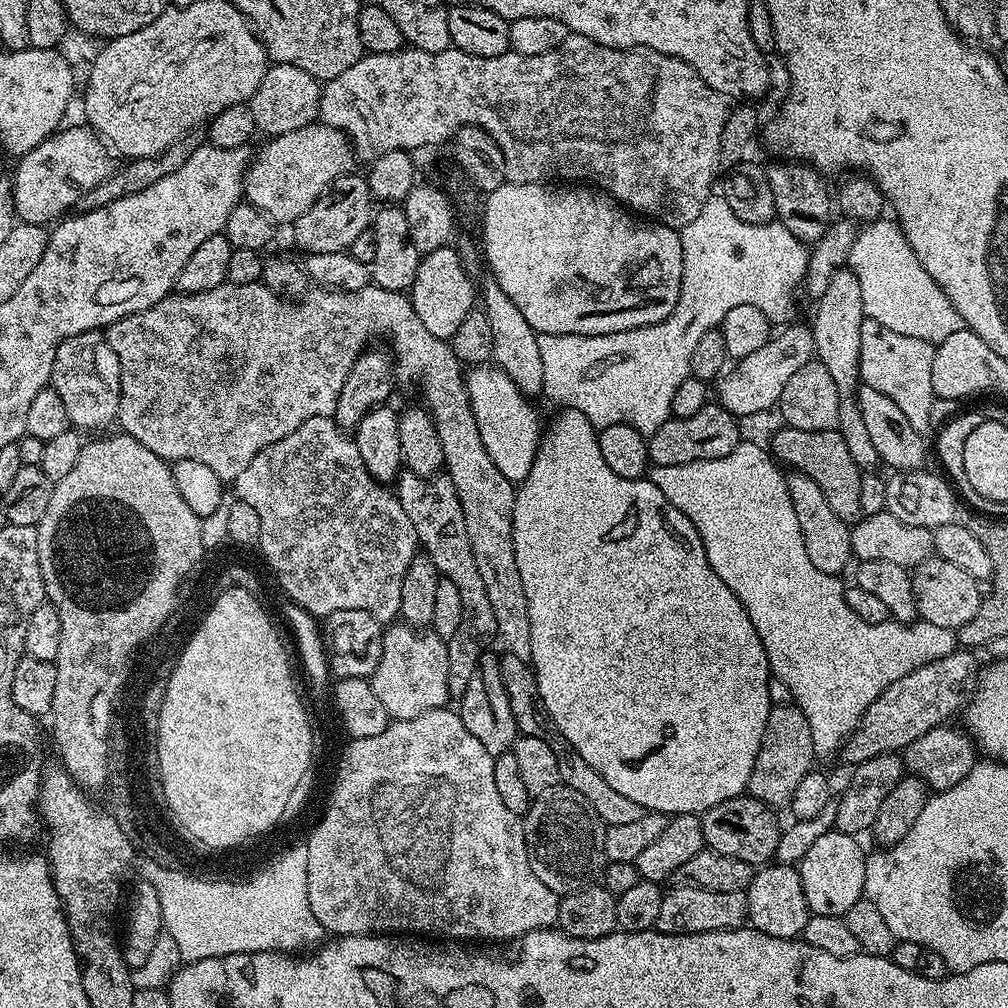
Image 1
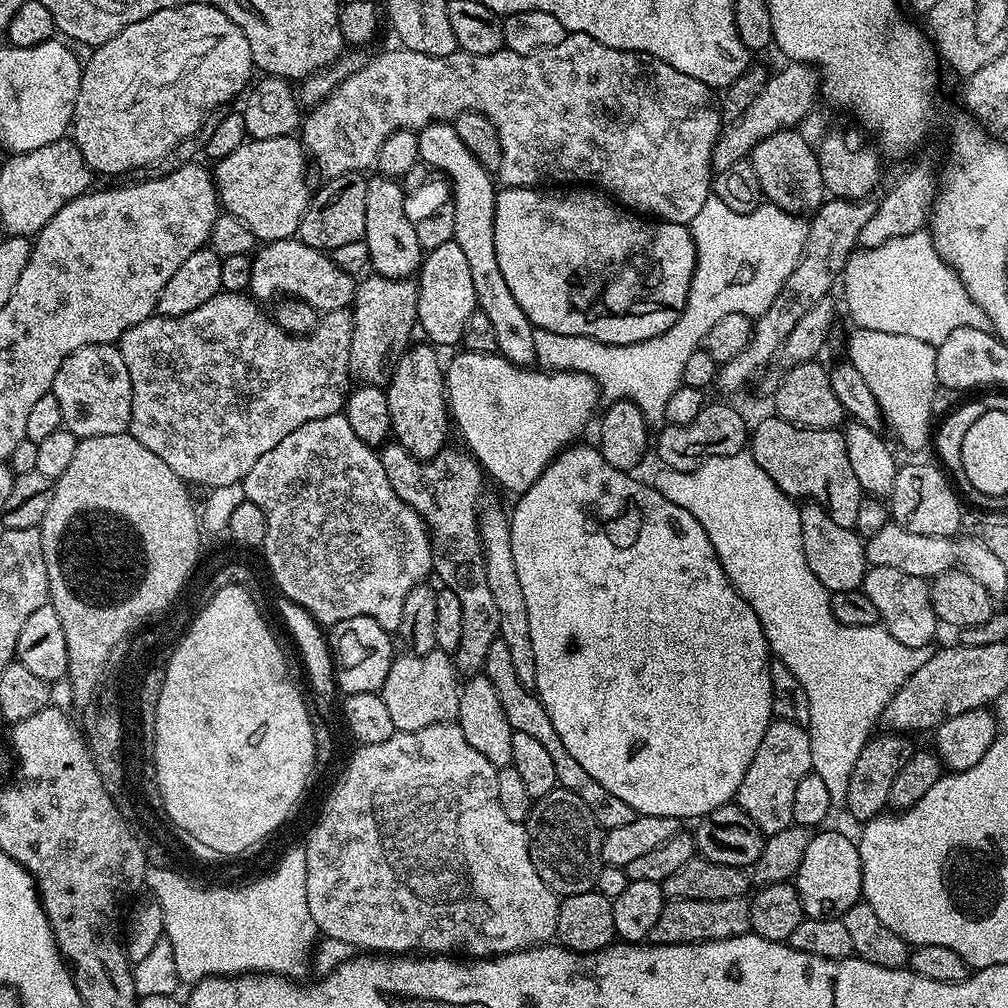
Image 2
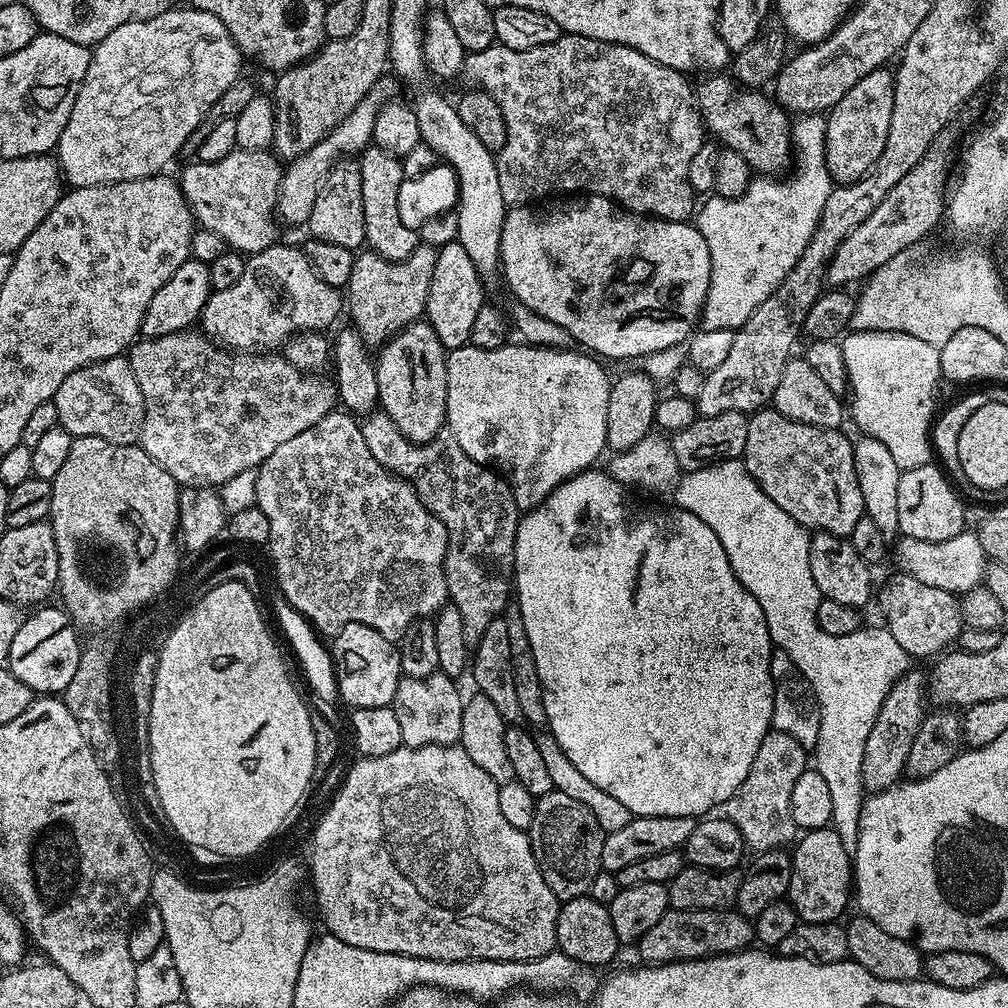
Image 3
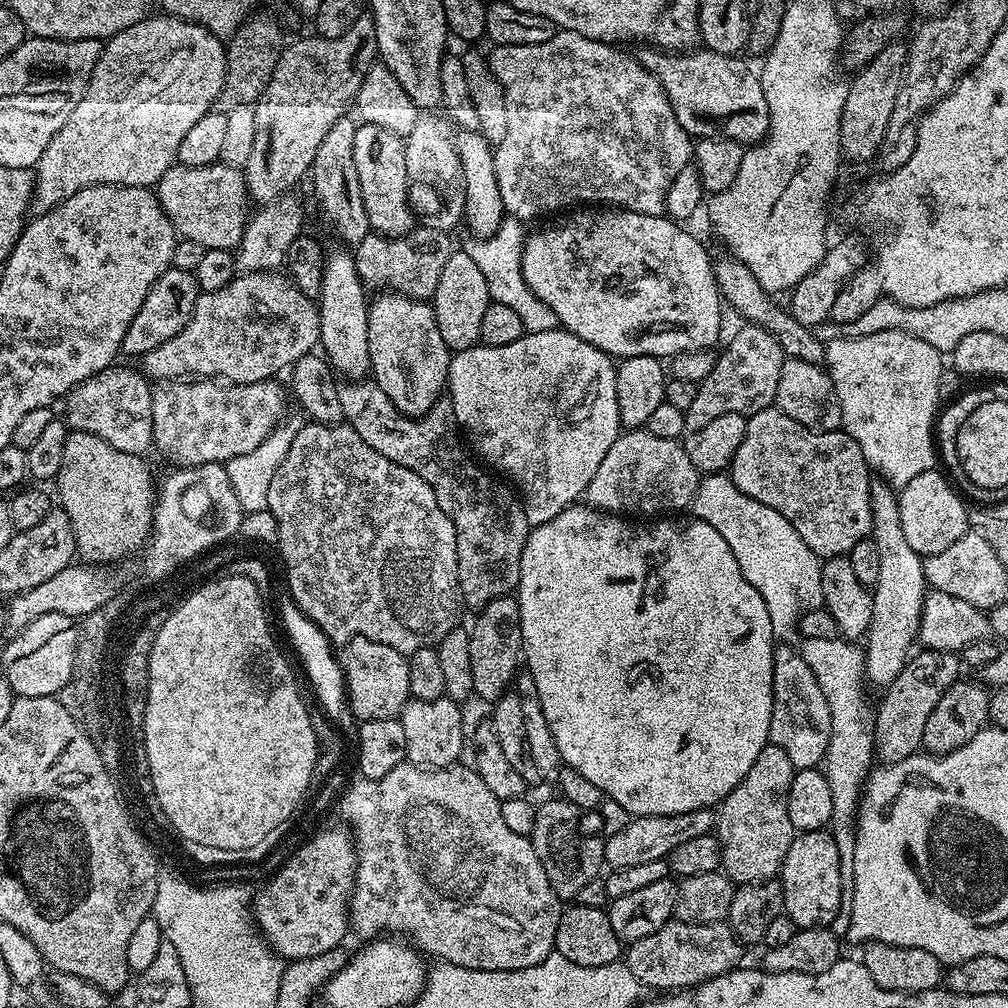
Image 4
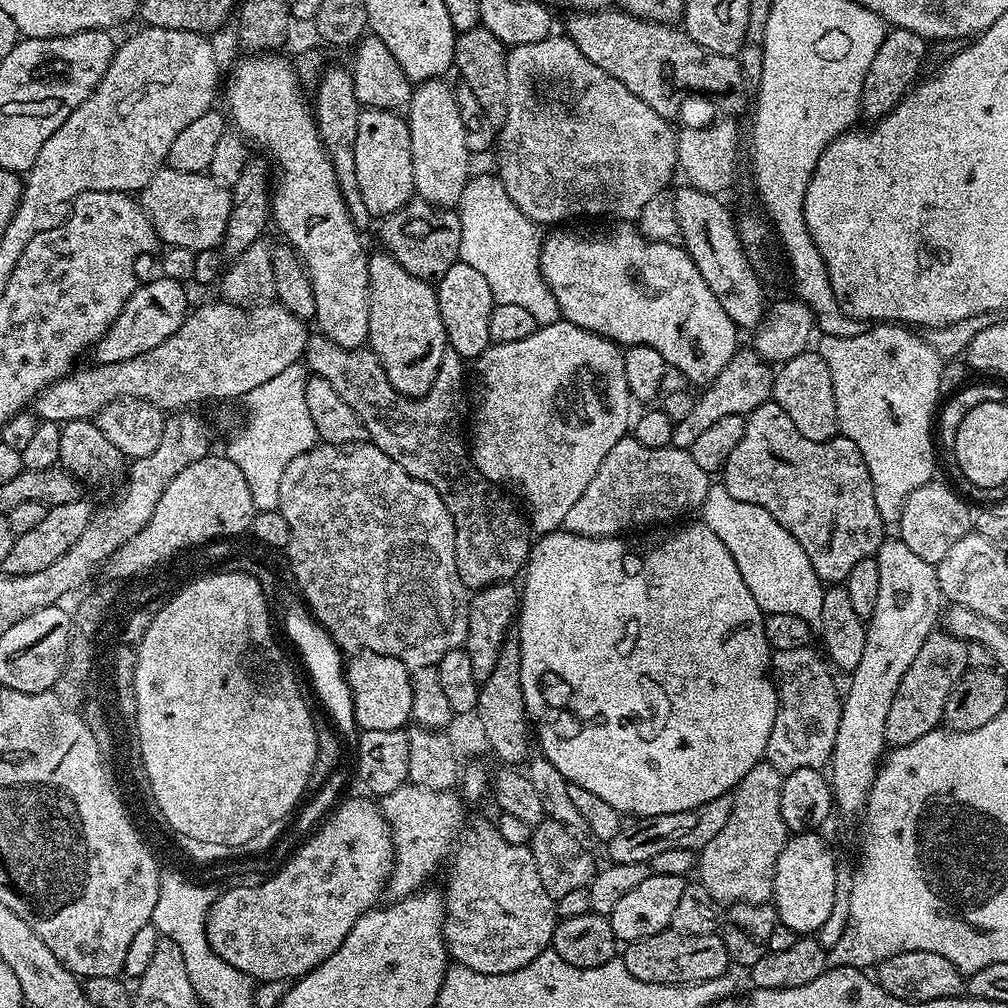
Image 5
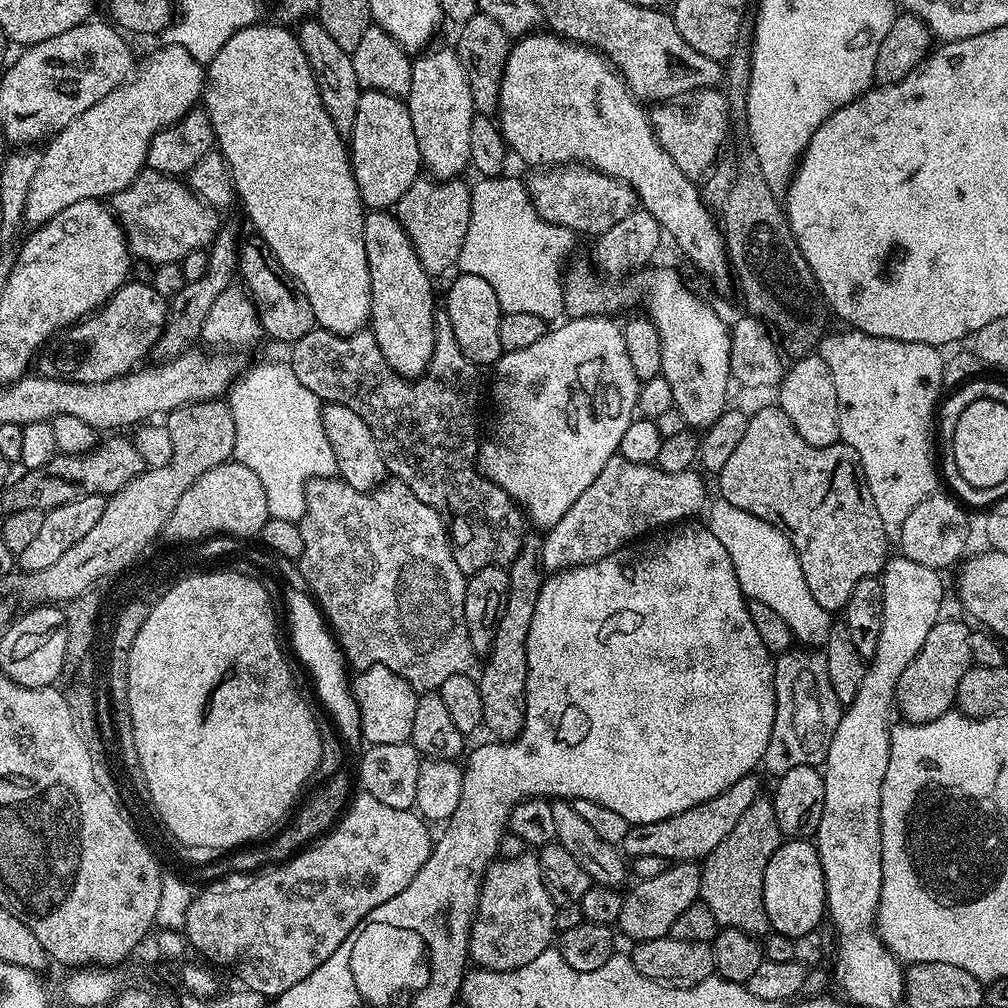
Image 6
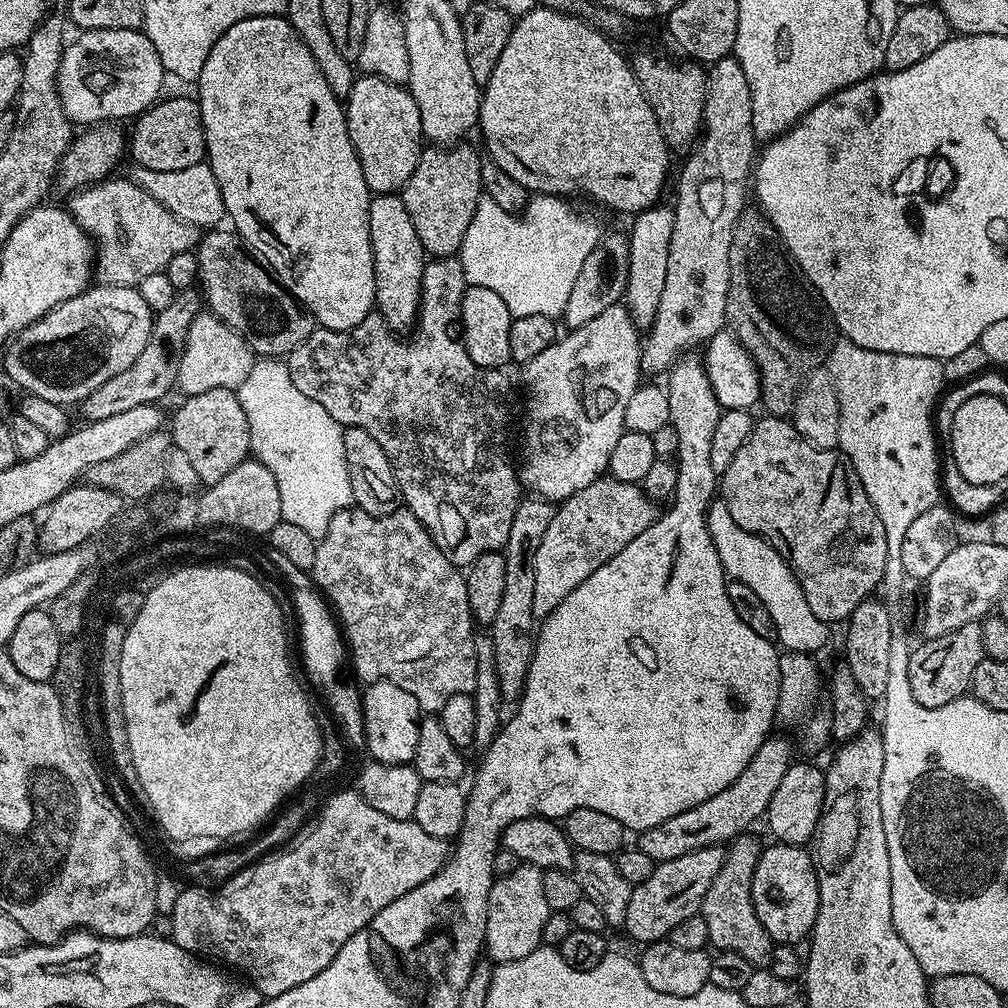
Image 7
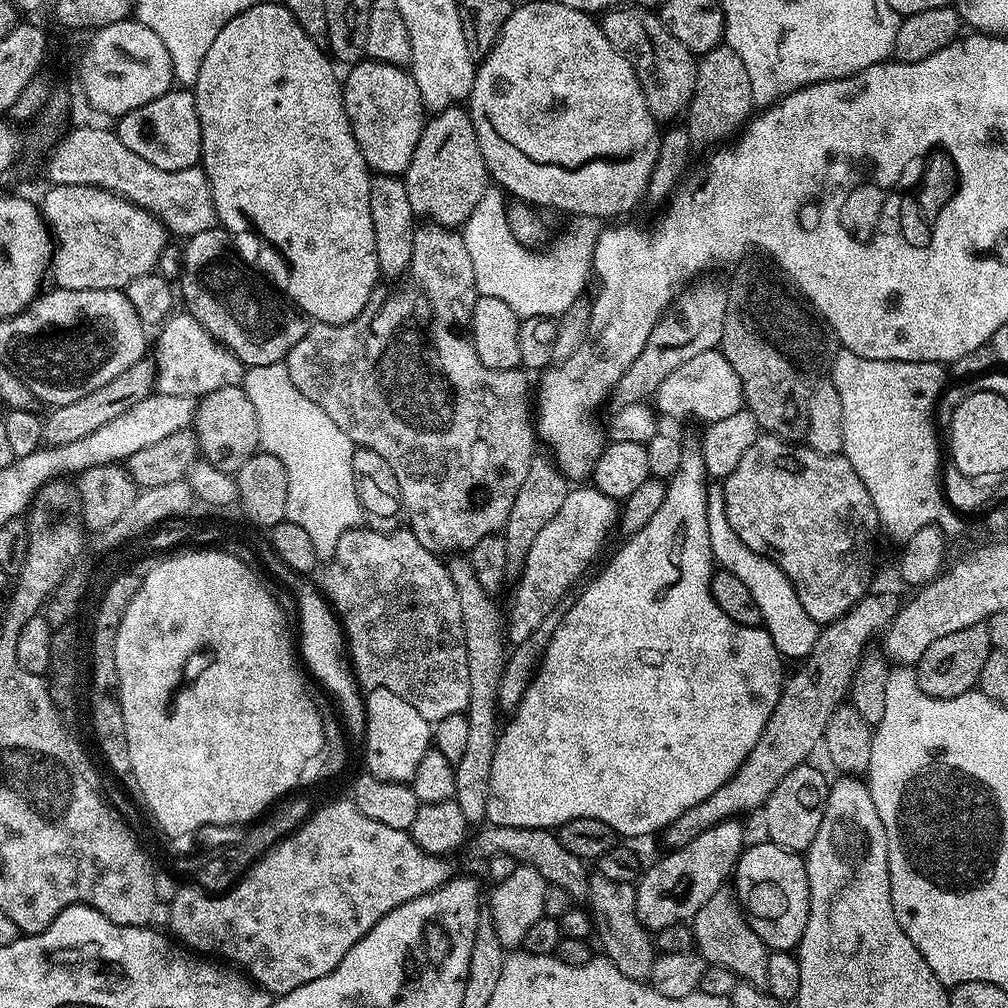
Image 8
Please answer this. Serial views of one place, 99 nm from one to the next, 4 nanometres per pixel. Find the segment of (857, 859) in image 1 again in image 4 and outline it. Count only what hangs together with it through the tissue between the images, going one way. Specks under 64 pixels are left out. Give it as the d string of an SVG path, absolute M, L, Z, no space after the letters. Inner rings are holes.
M831 831L797 832L790 842L790 850L786 850L778 881L784 892L784 912L796 923L797 929L831 926L842 902L838 846Z

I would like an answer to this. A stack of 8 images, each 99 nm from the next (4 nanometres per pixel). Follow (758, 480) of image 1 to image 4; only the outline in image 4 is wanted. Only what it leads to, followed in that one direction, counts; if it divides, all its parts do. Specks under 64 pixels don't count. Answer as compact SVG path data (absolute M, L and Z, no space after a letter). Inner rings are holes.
M728 474L705 475L696 488L690 508L696 511L693 512L695 519L714 526L714 530L722 534L734 558L738 558L738 567L746 574L746 582L762 594L777 637L786 635L791 628L793 631L801 616L821 607L821 557L812 553L810 546L802 542L798 530L794 530L776 508L762 506L762 502L754 502L754 498L742 494ZM844 642L841 645L840 653L836 656L836 668L832 668L831 662L824 660L820 652L808 652L806 657L830 708L832 737L823 758L822 771L830 782L830 797L834 801L830 831L834 843L838 846L838 867L842 881L842 902L838 906L838 914L834 914L834 922L830 927L835 936L844 938L850 930L850 914L854 911L856 813L860 811L864 782L874 764L874 745L870 731L870 704L868 708L867 702L864 701L864 654L855 643Z

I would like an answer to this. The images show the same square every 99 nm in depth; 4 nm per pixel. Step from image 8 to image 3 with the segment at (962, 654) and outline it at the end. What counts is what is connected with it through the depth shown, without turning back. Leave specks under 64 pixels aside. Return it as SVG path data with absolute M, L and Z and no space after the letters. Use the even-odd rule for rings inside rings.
M915 670L905 672L898 682L886 694L886 702L882 702L882 710L878 710L878 718L874 718L874 726L870 730L870 738L866 738L866 750L862 754L862 782L865 793L881 792L891 784L897 783L905 775L906 758L910 758L910 746L914 746L914 737L918 735L918 726L922 726L926 715L926 676Z

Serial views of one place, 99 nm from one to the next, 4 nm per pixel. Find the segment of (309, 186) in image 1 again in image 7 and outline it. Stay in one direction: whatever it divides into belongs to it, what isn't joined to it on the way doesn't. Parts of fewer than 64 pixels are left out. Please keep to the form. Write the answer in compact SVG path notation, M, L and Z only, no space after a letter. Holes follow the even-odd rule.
M105 178L98 184L89 184L87 188L73 191L72 201L66 204L66 208L85 233L92 237L95 279L102 284L135 288L142 282L142 278L146 278L146 274L163 272L170 258L174 258L174 254L193 251L198 243L198 229L170 214L166 206L162 206L146 190L139 188L135 179L116 179Z

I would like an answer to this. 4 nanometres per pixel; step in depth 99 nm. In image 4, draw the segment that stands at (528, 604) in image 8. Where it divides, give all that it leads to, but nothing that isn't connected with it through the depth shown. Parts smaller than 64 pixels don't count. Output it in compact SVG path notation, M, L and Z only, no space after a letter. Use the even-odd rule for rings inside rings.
M624 430L620 437L606 450L606 458L602 458L602 463L598 465L598 470L594 473L594 478L590 478L590 486L585 490L583 499L593 508L599 508L601 512L610 512L613 514L636 514L632 512L641 512L641 517L652 518L657 514L676 514L679 508L687 509L691 505L692 499L696 496L696 488L700 485L702 479L701 473L696 471L694 462L690 462L690 454L686 454L683 443L680 440L671 440L670 438L658 438L658 434L650 434L646 430Z

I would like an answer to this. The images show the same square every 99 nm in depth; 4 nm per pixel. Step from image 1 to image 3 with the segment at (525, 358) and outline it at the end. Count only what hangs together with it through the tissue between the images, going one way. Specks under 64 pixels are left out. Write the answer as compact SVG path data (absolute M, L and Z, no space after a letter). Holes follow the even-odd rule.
M424 88L416 96L414 111L418 118L418 130L422 144L434 152L445 165L457 174L457 190L459 196L454 207L458 218L457 241L470 254L470 262L474 262L474 270L478 270L481 281L497 279L500 267L500 239L506 205L502 198L502 190L498 183L498 166L496 156L482 146L474 130L458 118L458 110L450 99L444 100L440 92L432 88Z

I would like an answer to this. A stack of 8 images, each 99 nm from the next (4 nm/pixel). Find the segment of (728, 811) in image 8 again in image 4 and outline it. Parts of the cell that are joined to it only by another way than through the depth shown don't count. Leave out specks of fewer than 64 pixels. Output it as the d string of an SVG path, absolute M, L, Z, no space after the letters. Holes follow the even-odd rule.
M712 808L686 810L686 814L666 814L665 816L633 816L622 826L622 830L607 833L604 840L604 864L609 869L639 866L641 862L665 859L670 850L681 842L709 835L714 828Z

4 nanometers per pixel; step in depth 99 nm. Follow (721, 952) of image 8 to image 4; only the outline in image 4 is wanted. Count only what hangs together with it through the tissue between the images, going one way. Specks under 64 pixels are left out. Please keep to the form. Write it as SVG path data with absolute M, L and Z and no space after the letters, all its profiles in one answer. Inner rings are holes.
M768 743L754 758L754 766L750 766L746 778L738 782L734 790L725 800L721 800L714 816L714 835L720 841L720 862L725 876L732 879L733 884L760 884L765 880L779 877L780 867L786 858L786 850L790 850L790 842L796 836L796 827L790 822L790 813L786 810L786 798L790 794L790 782L796 776L797 769L790 762L786 751L778 745Z

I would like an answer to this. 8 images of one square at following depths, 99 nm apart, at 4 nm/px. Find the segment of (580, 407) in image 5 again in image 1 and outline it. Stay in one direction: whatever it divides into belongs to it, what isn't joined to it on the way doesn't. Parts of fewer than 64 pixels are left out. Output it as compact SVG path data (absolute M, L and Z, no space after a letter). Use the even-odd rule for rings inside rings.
M476 366L467 373L468 401L480 431L482 444L486 452L506 474L506 478L519 482L526 478L530 466L536 457L536 449L540 446L542 424L536 417L536 408L531 399L517 388L516 383L502 369L495 366Z

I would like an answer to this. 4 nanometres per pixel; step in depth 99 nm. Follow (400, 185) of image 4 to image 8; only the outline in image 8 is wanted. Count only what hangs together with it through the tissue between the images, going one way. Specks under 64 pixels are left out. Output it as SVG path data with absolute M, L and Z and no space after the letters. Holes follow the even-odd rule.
M363 59L347 69L348 77L342 80L344 109L352 127L354 138L362 150L362 158L368 163L373 173L384 178L403 177L404 171L410 166L410 158L414 158L414 150L418 146L418 138L426 123L426 109L418 86L414 82L411 71L398 68L393 64Z

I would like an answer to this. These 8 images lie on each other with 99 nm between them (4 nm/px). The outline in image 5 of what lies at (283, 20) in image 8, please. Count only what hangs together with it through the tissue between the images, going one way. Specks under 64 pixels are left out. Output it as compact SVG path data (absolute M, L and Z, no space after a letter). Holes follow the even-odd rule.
M244 54L241 55L241 60L233 66L228 72L228 77L223 77L222 80L222 100L224 96L223 107L226 109L227 119L230 121L237 133L245 141L251 142L256 140L256 144L260 148L265 148L268 151L267 159L269 161L276 160L276 168L274 172L274 187L270 192L270 220L276 228L285 236L287 247L293 248L297 256L304 261L304 269L308 271L308 277L312 283L312 289L314 290L314 302L316 303L316 314L314 317L315 323L320 323L319 331L323 335L328 336L335 344L342 346L343 348L363 348L365 347L368 339L368 258L369 253L364 252L364 244L360 241L362 236L361 229L356 227L356 224L350 218L348 213L348 207L346 202L342 198L340 193L340 187L338 186L338 178L336 177L336 171L334 166L330 162L328 157L328 151L324 148L324 143L320 141L320 132L316 129L316 121L314 119L313 109L304 102L304 92L300 89L300 83L302 83L301 77L298 75L297 69L292 68L292 64L286 57L280 56L284 54Z

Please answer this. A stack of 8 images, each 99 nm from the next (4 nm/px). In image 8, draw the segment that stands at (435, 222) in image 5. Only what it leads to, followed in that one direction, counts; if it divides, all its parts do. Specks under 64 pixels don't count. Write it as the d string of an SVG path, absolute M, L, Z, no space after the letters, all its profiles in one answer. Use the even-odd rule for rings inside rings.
M463 107L437 112L425 123L414 158L410 158L410 166L402 179L413 217L441 224L444 228L463 229L474 214L474 206L478 206L490 190L488 167L476 141L472 118Z

